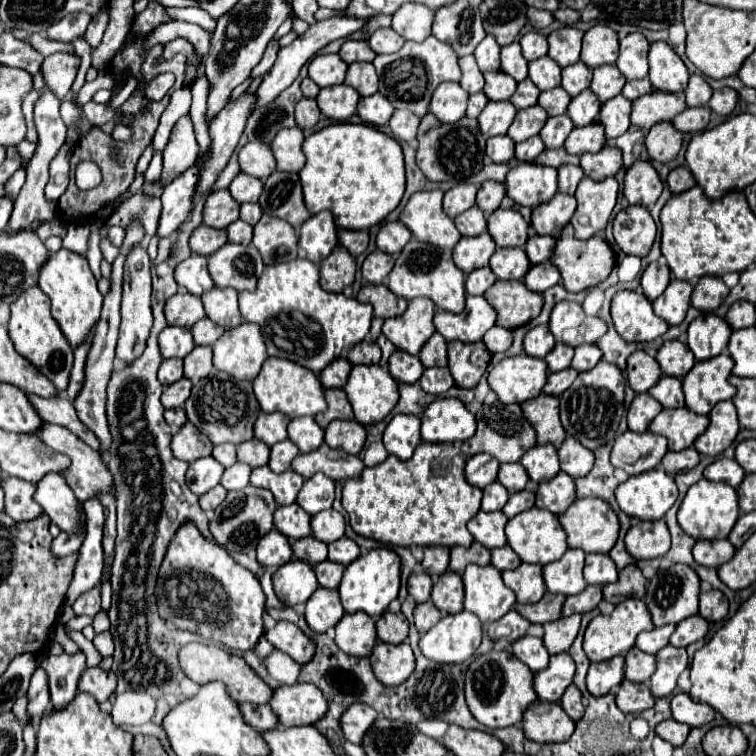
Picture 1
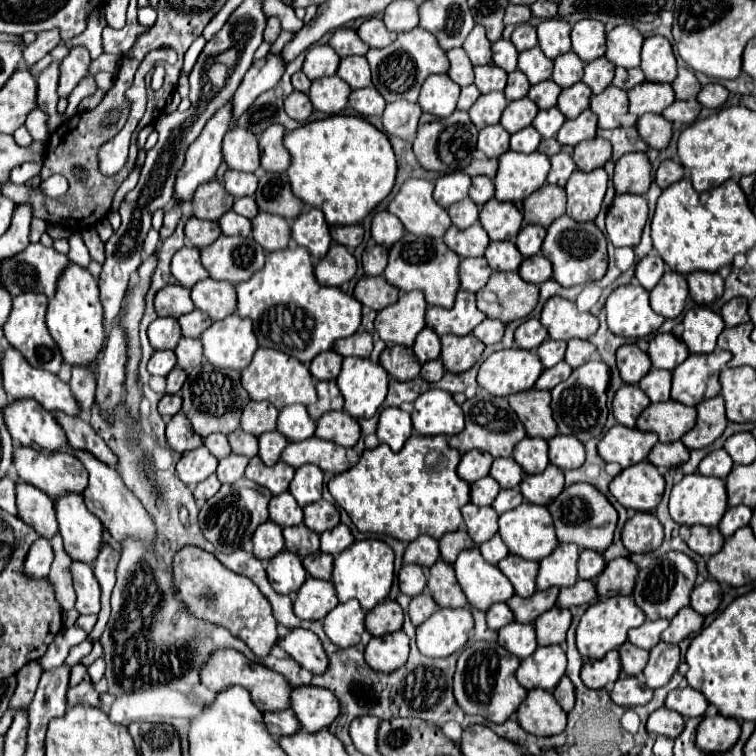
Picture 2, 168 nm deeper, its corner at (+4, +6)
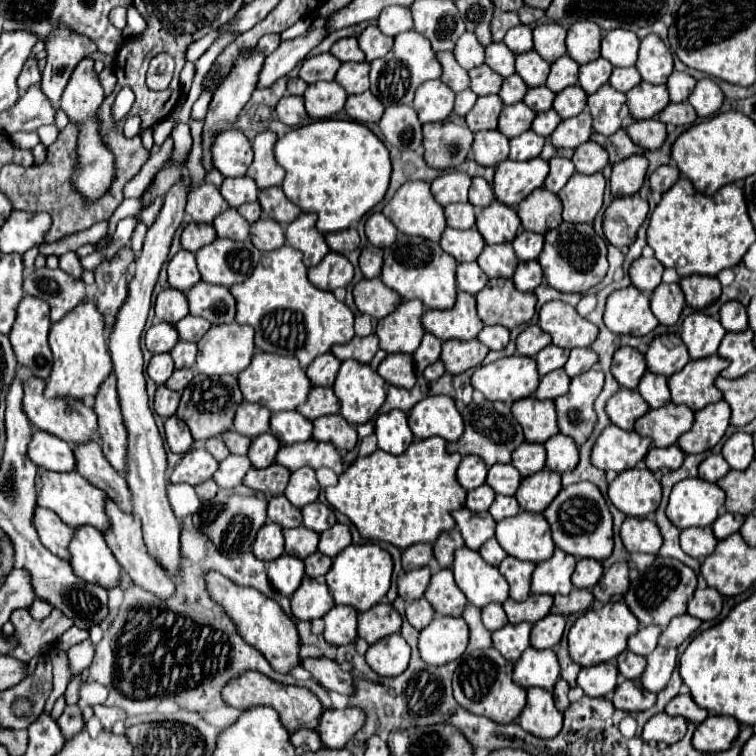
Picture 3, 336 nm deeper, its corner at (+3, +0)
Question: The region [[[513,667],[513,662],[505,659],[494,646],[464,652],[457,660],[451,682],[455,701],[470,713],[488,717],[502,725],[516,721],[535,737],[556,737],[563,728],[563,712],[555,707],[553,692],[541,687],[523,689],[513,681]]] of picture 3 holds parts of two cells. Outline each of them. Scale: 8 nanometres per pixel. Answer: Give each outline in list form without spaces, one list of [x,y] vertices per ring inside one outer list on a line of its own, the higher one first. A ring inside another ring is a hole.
[[[495,647],[464,652],[457,660],[452,677],[453,697],[470,713],[488,717],[504,725],[518,720],[527,700],[527,690],[513,681],[513,662],[508,661]]]
[[[532,687],[527,690],[527,700],[518,725],[535,737],[551,739],[563,728],[563,712],[555,707],[553,692]]]

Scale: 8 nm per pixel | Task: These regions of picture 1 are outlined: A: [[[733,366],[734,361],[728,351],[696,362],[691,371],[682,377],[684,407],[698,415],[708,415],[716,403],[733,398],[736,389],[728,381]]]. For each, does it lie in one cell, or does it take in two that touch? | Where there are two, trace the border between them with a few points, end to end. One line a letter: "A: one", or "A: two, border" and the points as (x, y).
A: one

